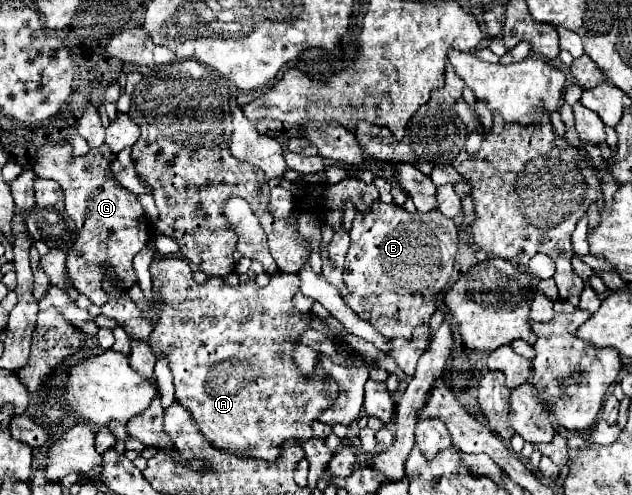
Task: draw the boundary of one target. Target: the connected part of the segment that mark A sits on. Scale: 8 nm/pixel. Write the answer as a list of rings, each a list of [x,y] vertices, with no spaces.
[[[173,256],[153,260],[151,274],[155,296],[153,310],[149,310],[149,302],[137,284],[129,290],[129,296],[149,318],[159,314],[159,322],[149,336],[149,344],[157,356],[165,354],[169,358],[169,366],[175,378],[175,396],[191,412],[207,442],[227,452],[247,454],[273,462],[281,454],[281,446],[287,440],[313,438],[313,422],[323,410],[327,410],[327,406],[335,404],[339,386],[327,380],[327,374],[323,374],[319,366],[309,376],[305,376],[293,362],[295,344],[299,344],[301,334],[311,328],[311,312],[303,314],[295,310],[291,302],[299,292],[299,276],[279,272],[265,288],[257,288],[255,280],[229,286],[215,276],[198,284],[193,279],[187,260]]]

